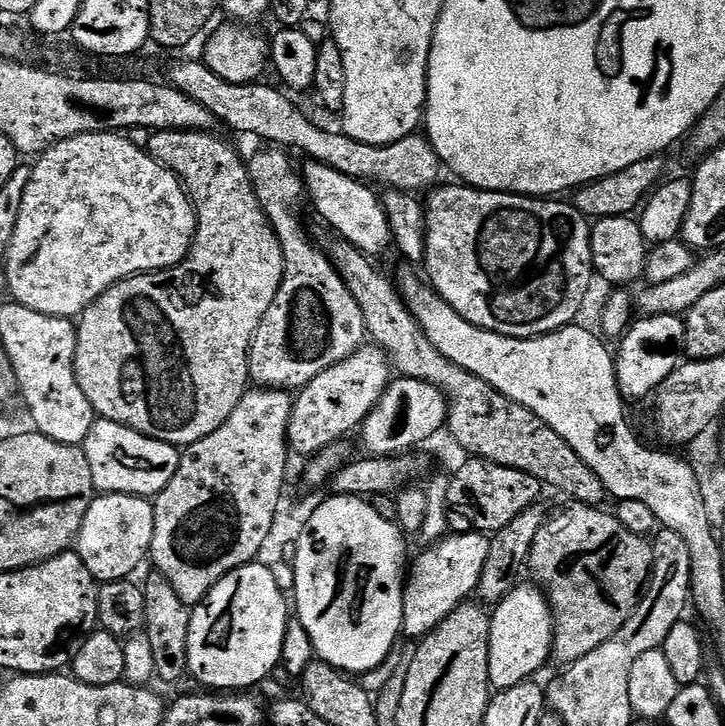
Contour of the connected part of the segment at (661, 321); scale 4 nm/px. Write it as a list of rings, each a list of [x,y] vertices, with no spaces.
[[[644,316],[628,328],[618,345],[620,349],[615,349],[614,359],[621,396],[629,401],[651,397],[681,363],[684,321],[678,316]]]

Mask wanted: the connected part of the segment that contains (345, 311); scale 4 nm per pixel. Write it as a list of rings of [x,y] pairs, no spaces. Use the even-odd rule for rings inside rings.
[[[278,148],[265,149],[247,161],[248,177],[251,178],[259,204],[263,208],[272,229],[282,246],[284,258],[283,282],[280,293],[274,298],[270,310],[262,318],[258,330],[252,339],[252,351],[248,353],[248,375],[253,385],[262,388],[278,388],[281,390],[301,390],[312,379],[316,378],[328,367],[350,358],[359,350],[366,340],[366,329],[362,310],[358,302],[354,302],[354,294],[342,282],[326,252],[314,246],[298,218],[298,204],[303,199],[303,177],[288,160],[285,151]]]

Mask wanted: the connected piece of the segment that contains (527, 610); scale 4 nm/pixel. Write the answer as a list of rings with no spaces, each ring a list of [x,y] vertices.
[[[524,582],[516,587],[502,603],[495,605],[490,616],[492,625],[488,643],[488,683],[496,690],[531,681],[535,677],[532,675],[552,656],[552,609],[543,591],[529,584]]]

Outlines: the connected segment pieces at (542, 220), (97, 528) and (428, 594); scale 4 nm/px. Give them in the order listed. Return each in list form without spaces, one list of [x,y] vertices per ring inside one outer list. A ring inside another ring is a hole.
[[[451,182],[452,184],[445,183],[443,186],[437,186],[427,193],[426,203],[423,205],[424,209],[424,263],[422,265],[423,271],[428,271],[426,275],[427,283],[430,285],[433,292],[436,295],[441,296],[450,307],[454,310],[458,310],[458,314],[462,314],[462,318],[466,318],[466,322],[470,322],[474,326],[479,328],[485,328],[491,332],[497,332],[503,336],[513,336],[514,338],[530,338],[531,336],[545,336],[548,332],[556,332],[559,328],[565,328],[568,324],[573,323],[577,319],[576,315],[580,312],[580,307],[584,304],[584,299],[588,296],[588,287],[591,286],[592,280],[594,281],[594,269],[592,266],[592,229],[590,227],[590,221],[587,216],[572,207],[571,203],[565,202],[560,198],[533,198],[530,196],[513,196],[511,192],[482,192],[478,188],[469,188],[460,182]]]
[[[100,494],[95,497],[86,510],[86,518],[80,527],[78,551],[86,570],[98,582],[127,580],[132,571],[143,560],[149,559],[154,538],[153,501],[143,496],[126,494]]]
[[[457,532],[446,535],[420,553],[416,561],[411,561],[403,594],[401,631],[412,640],[423,639],[475,593],[486,554],[490,554],[490,539],[482,532]]]

